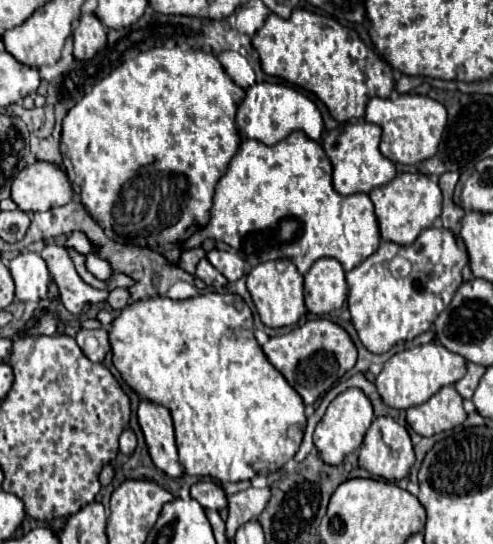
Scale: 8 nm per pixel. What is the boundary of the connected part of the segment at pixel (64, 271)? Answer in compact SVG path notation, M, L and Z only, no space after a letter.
M48 243L40 255L46 261L54 281L58 283L62 305L70 313L80 315L86 305L106 303L108 301L110 291L100 291L100 289L94 289L94 287L86 285L80 279L80 275L76 273L72 259L68 257L68 253L66 253L66 249L62 245Z

